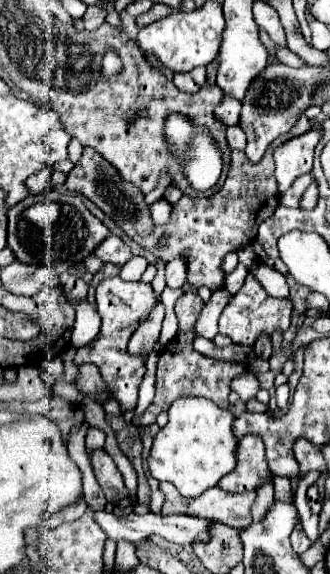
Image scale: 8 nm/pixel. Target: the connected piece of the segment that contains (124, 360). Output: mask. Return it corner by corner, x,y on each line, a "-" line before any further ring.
120,277
102,279
96,287
96,307
102,317
102,329
98,333
98,339
90,341
88,345
84,345
76,351
74,365
94,363
100,369
102,379
110,385
112,397
122,403
122,411
136,407
138,387
147,371
142,358
128,353
128,341
130,341
134,329
148,317
154,303
156,303
156,297
154,297
150,283
142,283
142,281
128,283
128,281
122,281

